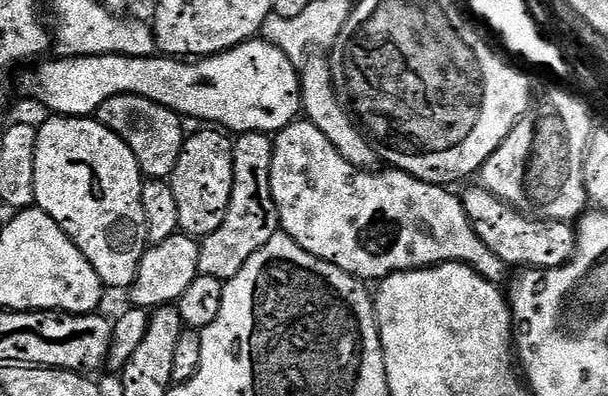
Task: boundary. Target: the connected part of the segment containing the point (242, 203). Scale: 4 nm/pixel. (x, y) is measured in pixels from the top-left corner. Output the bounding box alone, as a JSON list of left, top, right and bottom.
[199,133,280,282]

